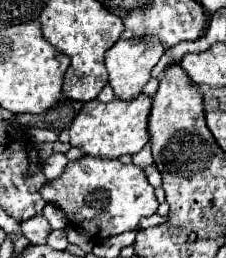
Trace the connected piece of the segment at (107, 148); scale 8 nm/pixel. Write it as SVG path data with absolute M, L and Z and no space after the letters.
M139 94L133 100L115 98L107 104L99 100L85 102L69 128L71 146L77 146L85 154L97 158L119 158L123 154L133 156L149 142L149 130L147 130L149 110L151 110L151 98L147 94Z

